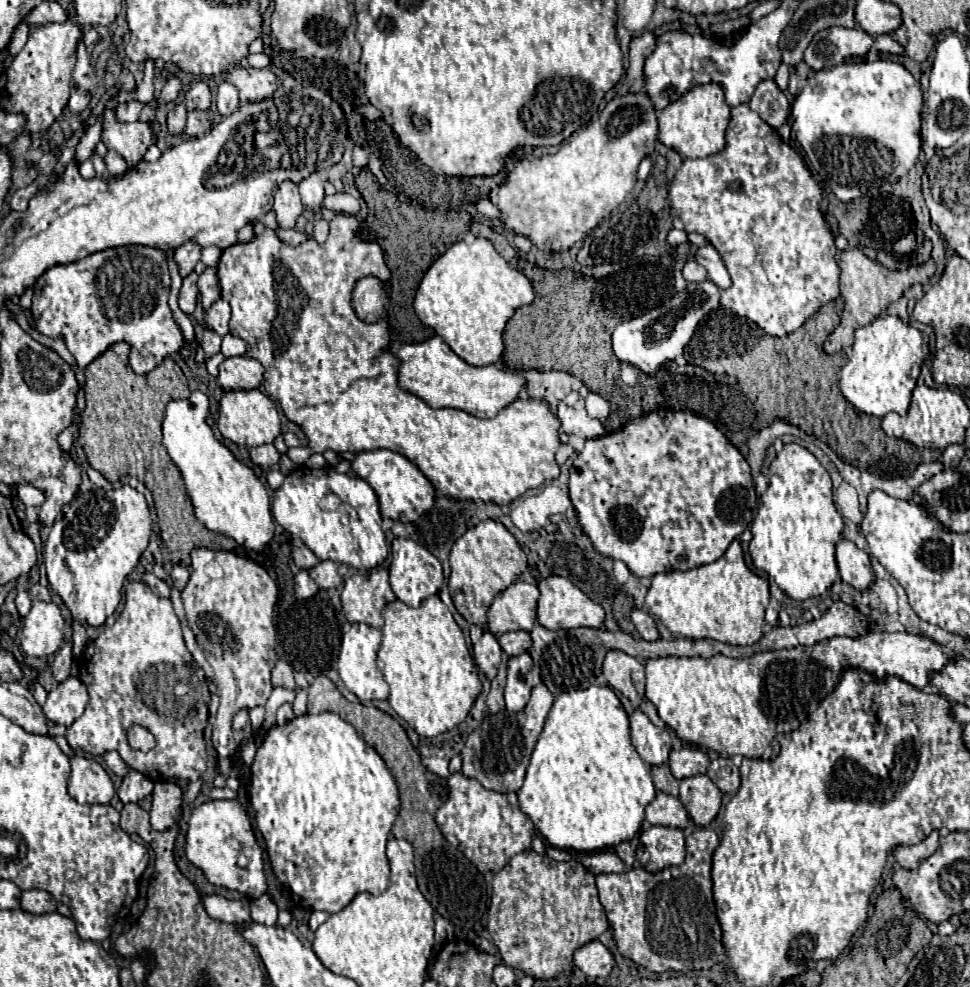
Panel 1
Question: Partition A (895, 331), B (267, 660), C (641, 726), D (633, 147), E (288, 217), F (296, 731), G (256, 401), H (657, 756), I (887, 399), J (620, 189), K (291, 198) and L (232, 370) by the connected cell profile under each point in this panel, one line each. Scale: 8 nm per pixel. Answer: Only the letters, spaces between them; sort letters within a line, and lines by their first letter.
A I
B
C H
D J
E K
F
G
L

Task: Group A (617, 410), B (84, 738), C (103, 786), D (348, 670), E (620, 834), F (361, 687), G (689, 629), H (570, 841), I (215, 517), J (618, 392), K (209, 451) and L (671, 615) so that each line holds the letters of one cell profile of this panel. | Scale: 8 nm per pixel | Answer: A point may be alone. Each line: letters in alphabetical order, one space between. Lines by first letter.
A J
B
C
D F
E H
G L
I K

